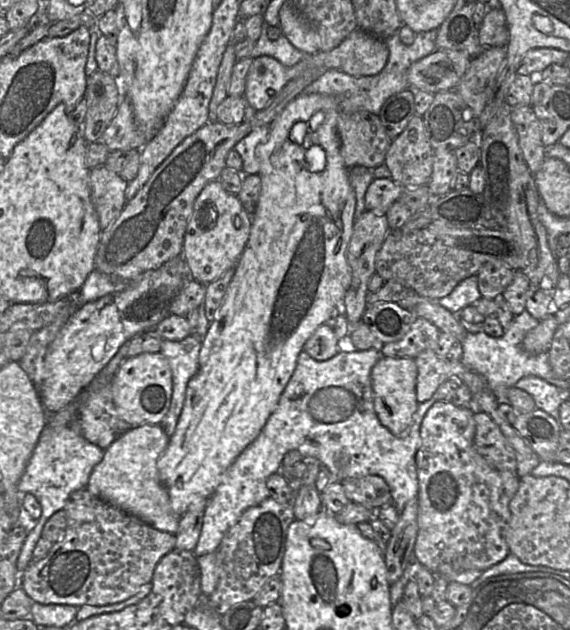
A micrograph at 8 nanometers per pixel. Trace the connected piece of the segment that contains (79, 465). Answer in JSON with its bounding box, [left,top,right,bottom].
[17,411,105,574]

